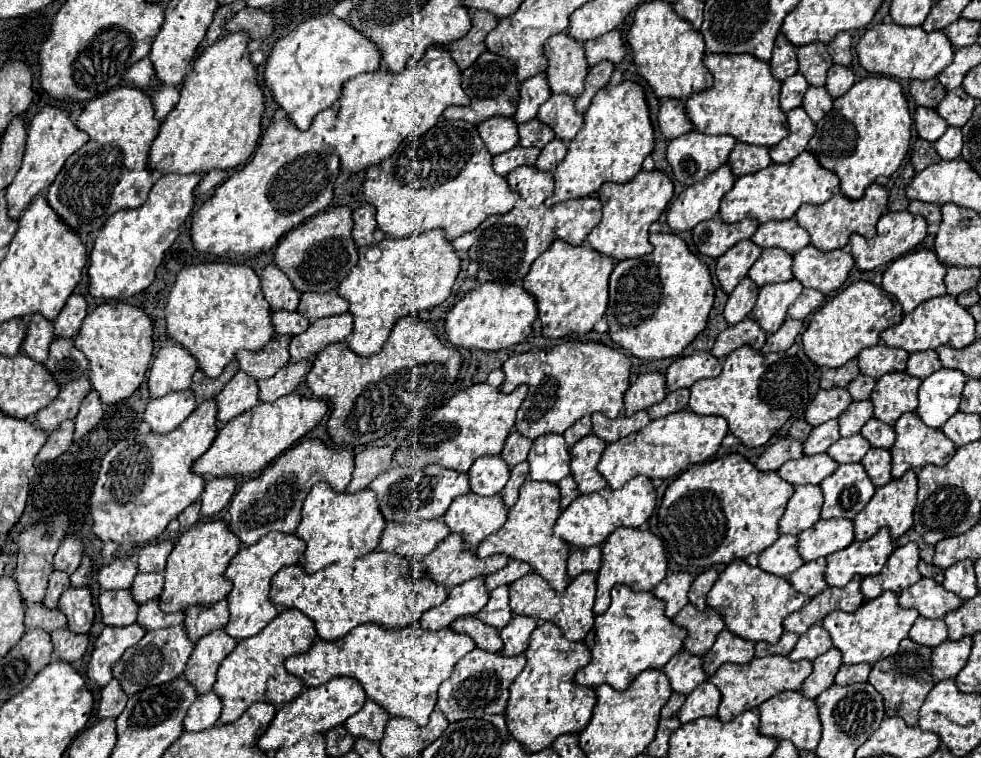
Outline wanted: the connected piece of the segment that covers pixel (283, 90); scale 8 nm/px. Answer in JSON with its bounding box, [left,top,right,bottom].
[266,14,382,130]

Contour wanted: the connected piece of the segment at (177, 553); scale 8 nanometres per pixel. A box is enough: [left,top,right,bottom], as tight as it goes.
[160,520,242,612]

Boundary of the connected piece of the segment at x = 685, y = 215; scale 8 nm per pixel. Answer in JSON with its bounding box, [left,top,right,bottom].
[668,164,734,230]

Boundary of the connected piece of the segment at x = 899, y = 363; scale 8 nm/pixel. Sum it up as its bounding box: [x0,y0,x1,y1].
[858,344,908,378]

